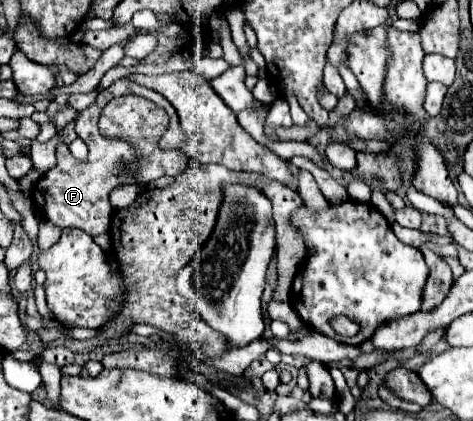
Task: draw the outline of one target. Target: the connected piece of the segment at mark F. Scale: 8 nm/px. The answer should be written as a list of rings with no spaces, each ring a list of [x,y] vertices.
[[[123,77],[119,81],[115,81],[109,89],[103,89],[97,97],[97,101],[87,107],[85,111],[81,111],[77,115],[77,125],[75,125],[75,131],[77,135],[87,143],[87,149],[89,149],[89,155],[87,155],[87,161],[77,161],[64,143],[58,144],[56,149],[57,164],[51,171],[47,171],[39,181],[37,181],[37,187],[33,191],[33,199],[37,197],[37,207],[39,211],[45,215],[45,219],[49,223],[53,223],[55,227],[59,229],[65,229],[65,227],[77,227],[77,229],[83,229],[85,233],[89,233],[91,237],[97,237],[101,233],[107,233],[109,229],[109,219],[111,219],[111,203],[109,203],[109,193],[115,185],[125,185],[125,183],[137,183],[135,177],[129,177],[129,163],[135,159],[135,151],[131,149],[129,143],[125,141],[119,141],[119,139],[105,139],[101,137],[99,133],[99,127],[97,127],[97,121],[99,121],[99,115],[103,111],[103,105],[107,101],[111,101],[113,97],[119,97],[119,95],[145,95],[145,99],[153,101],[156,105],[159,105],[161,109],[165,109],[169,121],[169,128],[165,134],[158,141],[158,145],[161,149],[175,149],[179,143],[181,143],[181,127],[179,127],[179,119],[177,119],[177,113],[173,109],[173,105],[163,97],[159,95],[157,91],[153,89],[147,89],[135,81],[131,81],[129,77]]]

